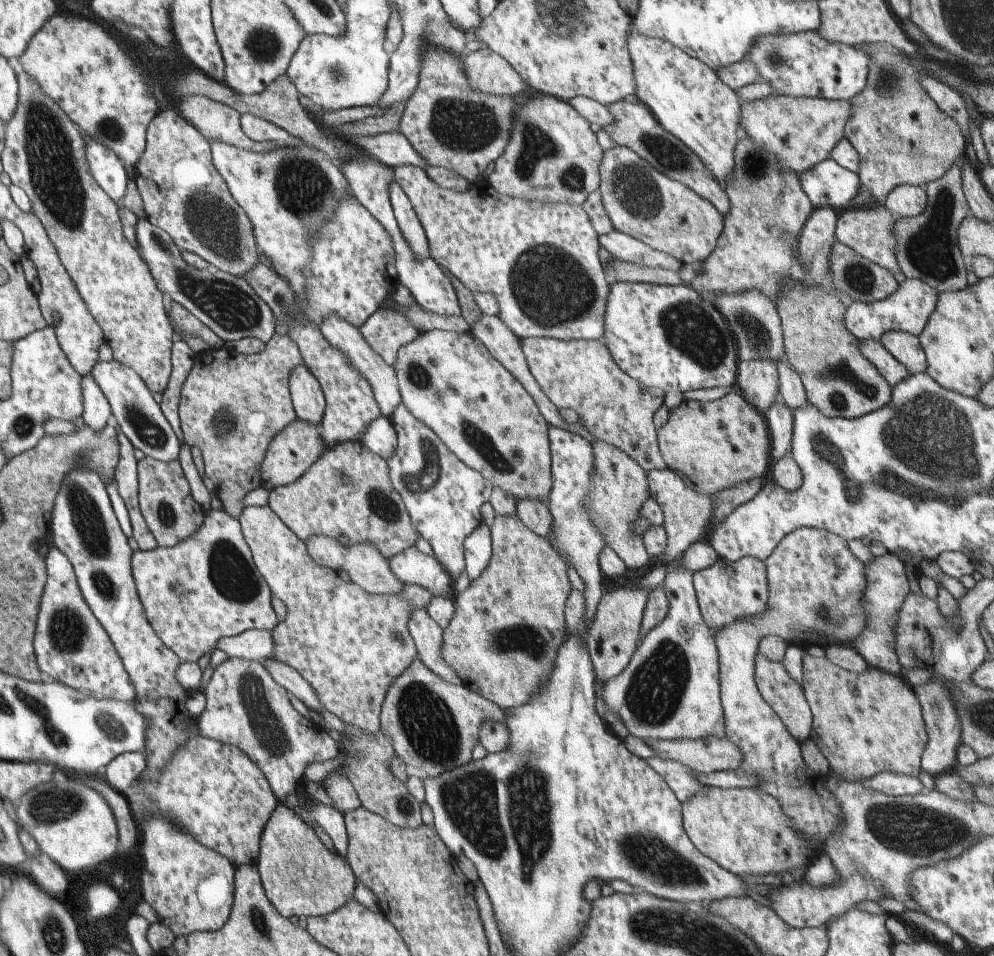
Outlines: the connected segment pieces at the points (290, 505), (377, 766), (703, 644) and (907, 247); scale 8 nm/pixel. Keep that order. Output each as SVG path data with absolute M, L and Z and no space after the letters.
M341 442L324 451L309 466L301 477L287 486L279 486L268 492L267 504L277 514L277 518L303 542L311 536L327 536L339 540L339 535L347 538L348 544L373 544L381 556L391 558L406 548L413 548L417 540L417 532L411 524L409 514L399 494L393 490L389 482L387 464L382 458L373 454L360 442Z
M345 722L343 729L344 734L339 733L341 738L336 742L343 758L340 768L355 790L360 806L398 827L417 828L421 825L420 805L407 792L405 784L395 778L389 769L389 760L394 755L394 750L383 730L371 734Z
M683 552L675 556L675 560L665 563L665 576L661 587L667 596L667 614L661 622L649 629L639 639L639 643L627 666L617 676L605 680L597 686L597 676L593 684L594 698L601 698L605 706L617 716L625 732L631 736L646 740L673 740L677 738L707 738L723 734L723 713L719 698L719 665L714 634L703 622L691 576L693 572L680 566Z
M956 162L941 178L927 182L924 186L926 203L923 212L912 217L896 217L893 224L893 254L899 270L906 279L927 283L939 293L963 290L967 283L966 260L959 254L955 240L957 226L969 211L961 188L960 172L960 162Z

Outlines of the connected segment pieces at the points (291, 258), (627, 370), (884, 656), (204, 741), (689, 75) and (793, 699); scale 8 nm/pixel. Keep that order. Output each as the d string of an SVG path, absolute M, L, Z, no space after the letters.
M209 140L211 149L211 162L223 182L227 185L227 190L231 198L241 206L245 216L251 222L251 232L255 239L255 246L261 256L265 256L273 270L289 282L290 287L299 296L305 296L306 277L301 274L303 268L311 260L311 246L307 244L307 238L315 236L319 230L319 222L325 218L329 220L335 212L335 206L339 200L347 194L347 180L343 178L341 170L334 165L327 156L308 145L299 148L275 148L271 152L247 152L242 148L225 144L217 140Z
M614 282L609 286L609 292L607 292L607 298L605 300L605 310L603 310L603 334L601 340L603 340L605 348L609 351L617 368L644 387L658 388L665 393L685 393L686 391L691 391L693 389L730 389L735 383L739 360L737 358L733 337L727 326L727 321L719 314L719 312L717 312L717 310L715 310L715 308L713 308L713 305L709 301L705 301L688 285L667 286L643 282Z
M891 553L873 557L865 566L865 590L861 596L861 610L865 614L865 628L853 640L845 640L844 647L859 653L866 664L887 672L891 676L901 676L901 666L893 652L893 624L897 620L897 610L901 608L905 596L909 594L907 577L904 574L904 562Z
M201 735L185 740L173 754L169 762L161 768L153 780L137 780L134 791L126 802L134 822L137 824L147 816L161 816L175 828L185 830L203 848L209 848L224 856L236 868L239 865L255 864L261 831L275 806L279 804L261 770L235 746L211 740Z
M635 29L627 34L627 50L635 78L634 99L643 103L669 134L679 139L711 172L721 190L733 172L733 151L739 140L739 100L713 71L697 58L659 40L641 36Z
M755 653L754 658L754 682L761 698L769 705L769 708L777 714L785 730L797 740L804 741L810 736L812 716L807 701L803 696L802 686L799 686L785 670L781 663L769 662L761 654Z

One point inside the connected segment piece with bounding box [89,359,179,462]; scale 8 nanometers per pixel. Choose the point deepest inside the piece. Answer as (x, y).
(140, 419)

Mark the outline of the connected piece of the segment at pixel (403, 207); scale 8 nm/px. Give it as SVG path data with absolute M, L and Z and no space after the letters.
M395 179L391 180L391 184L387 188L389 188L390 206L397 228L401 230L401 236L405 238L411 252L419 260L429 257L425 233L421 228L421 224L419 224L419 220L417 220L417 216L415 216L415 212L413 212L413 208L411 208L411 203L407 200L407 196L403 194L403 190L399 188L399 184L395 182Z

